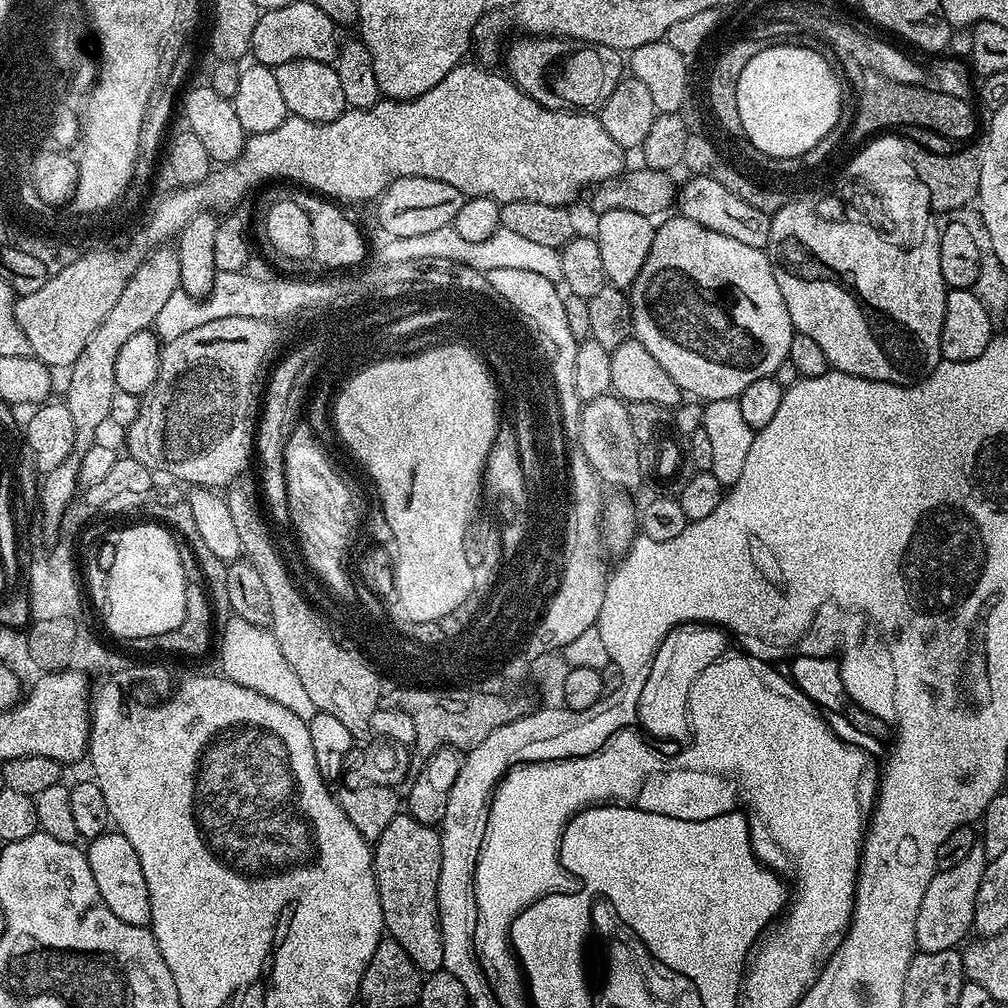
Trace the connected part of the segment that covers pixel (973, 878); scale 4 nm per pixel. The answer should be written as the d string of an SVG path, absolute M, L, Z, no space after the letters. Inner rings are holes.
M977 842L970 854L958 862L958 866L939 869L932 877L930 886L926 886L926 894L922 894L922 906L918 906L916 946L919 951L956 948L959 940L973 931L974 898L978 898L978 886L982 886L982 874L988 862L983 846Z

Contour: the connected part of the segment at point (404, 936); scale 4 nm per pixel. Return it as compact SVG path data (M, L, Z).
M397 814L390 826L374 842L372 868L376 871L378 898L382 902L382 918L387 935L410 954L410 962L418 966L421 974L439 972L444 966L444 943L440 929L440 903L438 882L442 870L442 842L440 833L433 825L423 824L407 814Z

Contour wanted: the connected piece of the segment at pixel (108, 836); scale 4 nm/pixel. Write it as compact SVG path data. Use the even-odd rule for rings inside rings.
M109 830L87 841L86 855L90 862L90 874L94 874L94 883L102 894L102 902L106 902L106 906L130 926L142 928L151 925L150 890L146 890L146 874L142 874L142 862L138 862L134 846L126 842L121 832Z

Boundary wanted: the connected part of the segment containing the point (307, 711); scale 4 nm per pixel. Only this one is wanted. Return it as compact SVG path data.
M232 616L223 628L224 637L220 640L221 673L239 685L256 690L279 705L286 706L298 717L308 721L316 712L316 707L303 689L298 674L286 662L282 650L278 650L278 642L272 631L254 626L254 622L246 622L237 616Z

